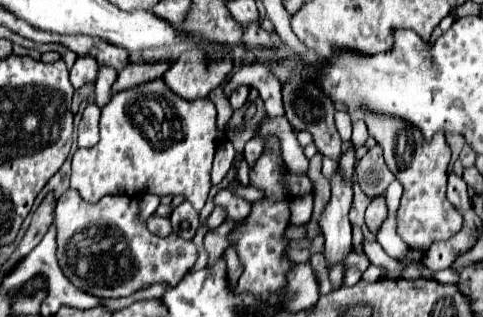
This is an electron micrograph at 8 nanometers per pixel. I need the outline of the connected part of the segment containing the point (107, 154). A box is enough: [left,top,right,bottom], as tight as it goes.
[70,79,218,211]

